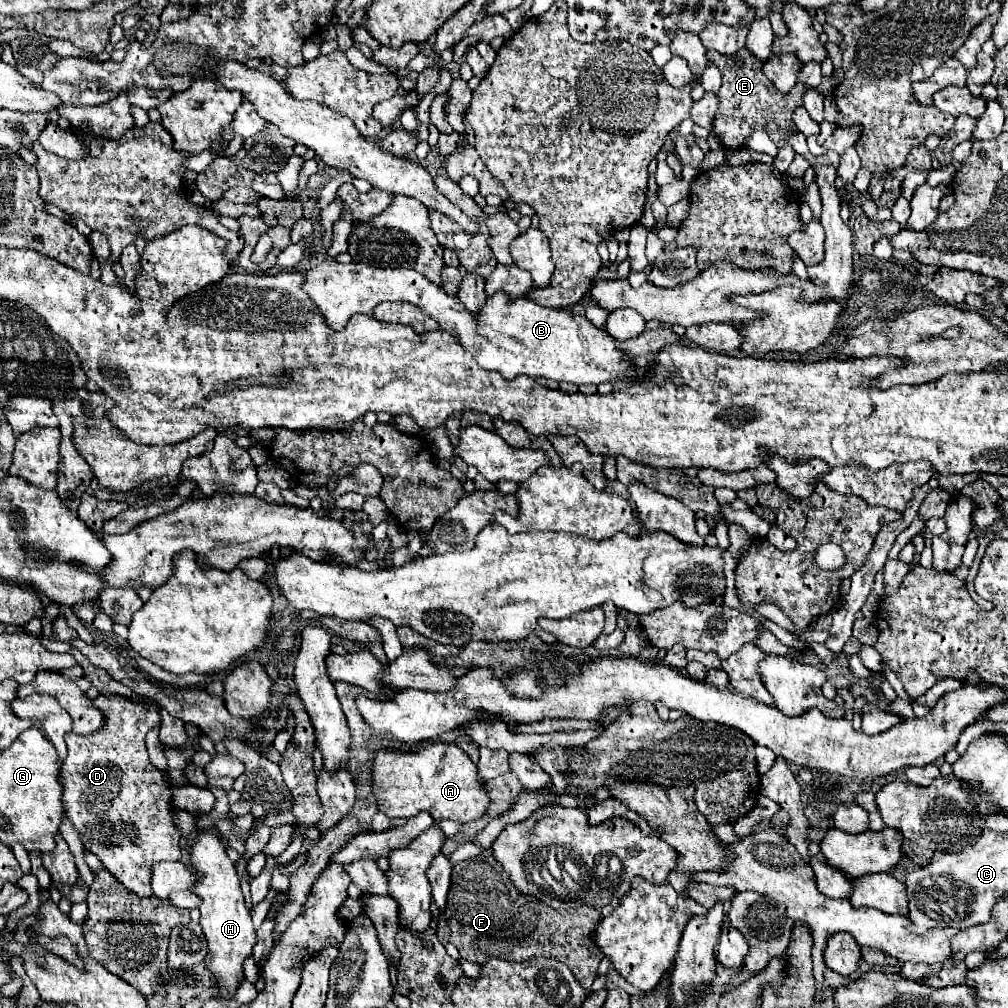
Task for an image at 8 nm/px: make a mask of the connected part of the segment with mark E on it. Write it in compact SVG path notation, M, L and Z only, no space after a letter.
M748 49L738 51L736 55L720 55L720 53L712 53L710 59L718 65L718 69L722 71L722 87L718 89L718 101L720 107L716 111L714 117L714 127L712 133L720 139L724 149L730 151L738 151L746 147L746 137L752 131L766 131L768 137L778 145L784 147L786 145L786 137L788 133L794 133L794 123L792 123L792 113L798 105L802 105L802 97L806 93L802 83L796 83L796 87L784 95L780 93L774 83L770 79L766 79L766 75L762 73L762 61L756 59Z

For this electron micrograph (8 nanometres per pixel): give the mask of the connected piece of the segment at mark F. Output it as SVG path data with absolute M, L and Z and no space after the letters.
M482 851L478 857L462 861L452 869L452 885L450 885L446 907L444 907L444 919L450 927L450 943L456 945L456 949L460 951L460 957L472 963L478 963L478 965L482 965L488 957L502 957L508 961L524 961L532 957L552 957L552 959L560 959L562 963L566 963L568 969L576 975L576 981L584 989L588 989L592 981L596 979L598 963L604 957L601 949L590 939L596 923L600 923L602 919L598 909L578 907L570 911L566 909L554 911L546 903L540 903L534 897L522 895L510 883L508 873L504 873L500 863L496 863L496 859L492 857L492 851Z

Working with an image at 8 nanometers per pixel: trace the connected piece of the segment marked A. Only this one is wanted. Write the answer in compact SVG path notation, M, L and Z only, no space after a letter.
M430 743L416 751L380 747L372 759L372 793L376 797L378 811L388 817L402 819L428 811L436 823L442 819L470 823L480 819L490 805L476 765L454 743Z

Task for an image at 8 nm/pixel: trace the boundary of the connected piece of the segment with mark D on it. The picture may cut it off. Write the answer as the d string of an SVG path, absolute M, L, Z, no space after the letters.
M100 695L94 699L94 705L104 711L106 723L104 727L94 735L78 735L68 733L66 745L68 745L68 757L62 763L60 781L64 787L62 803L64 809L74 823L74 827L80 831L80 839L88 851L92 851L104 867L132 893L138 897L152 897L150 887L150 867L156 861L178 861L180 859L180 833L172 825L174 809L172 809L172 793L170 785L164 779L162 771L158 771L148 757L148 749L144 743L144 737L150 729L160 727L160 715L154 707L136 703L132 699L126 699L124 695Z

